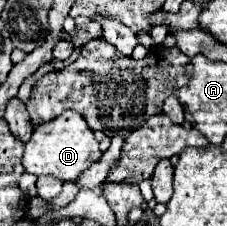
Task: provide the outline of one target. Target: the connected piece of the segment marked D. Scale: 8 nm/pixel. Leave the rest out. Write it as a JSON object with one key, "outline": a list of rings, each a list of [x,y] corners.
{"outline":[[[64,111],[52,121],[34,127],[34,133],[24,149],[22,165],[32,175],[52,175],[60,181],[76,181],[100,157],[102,151],[98,149],[98,141],[82,115],[78,115],[76,111]]]}

